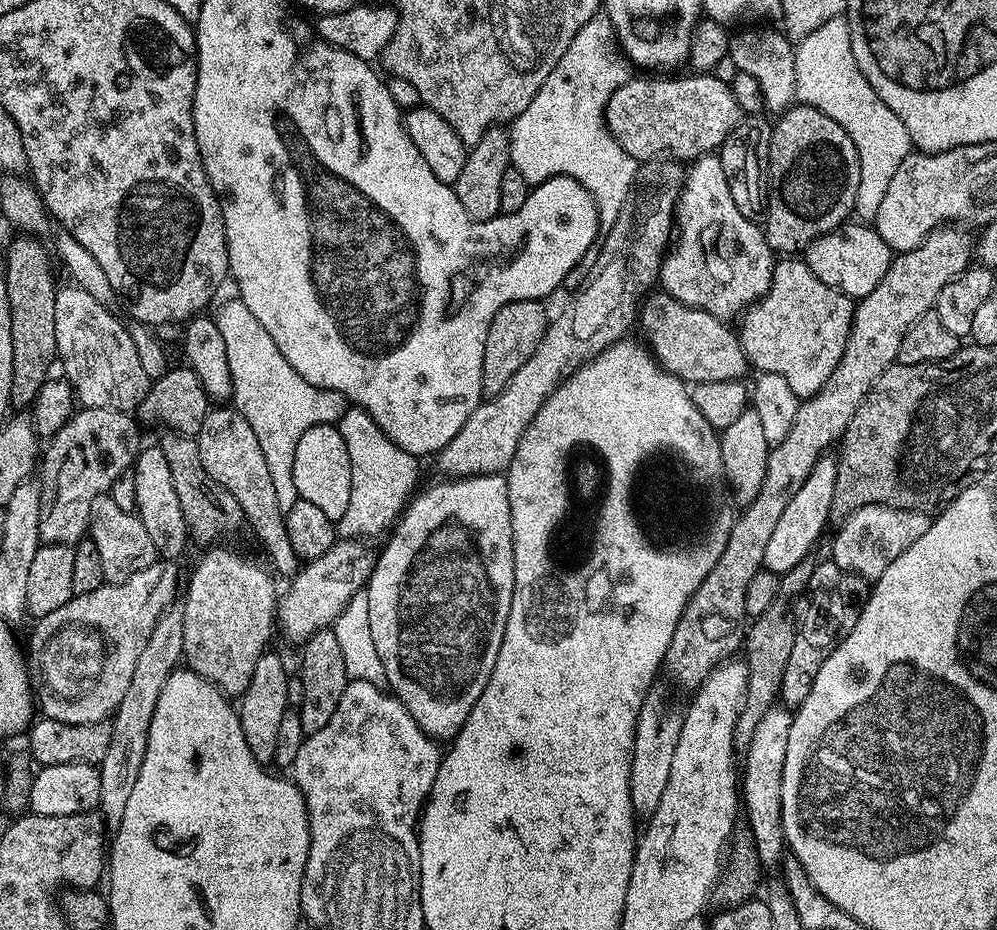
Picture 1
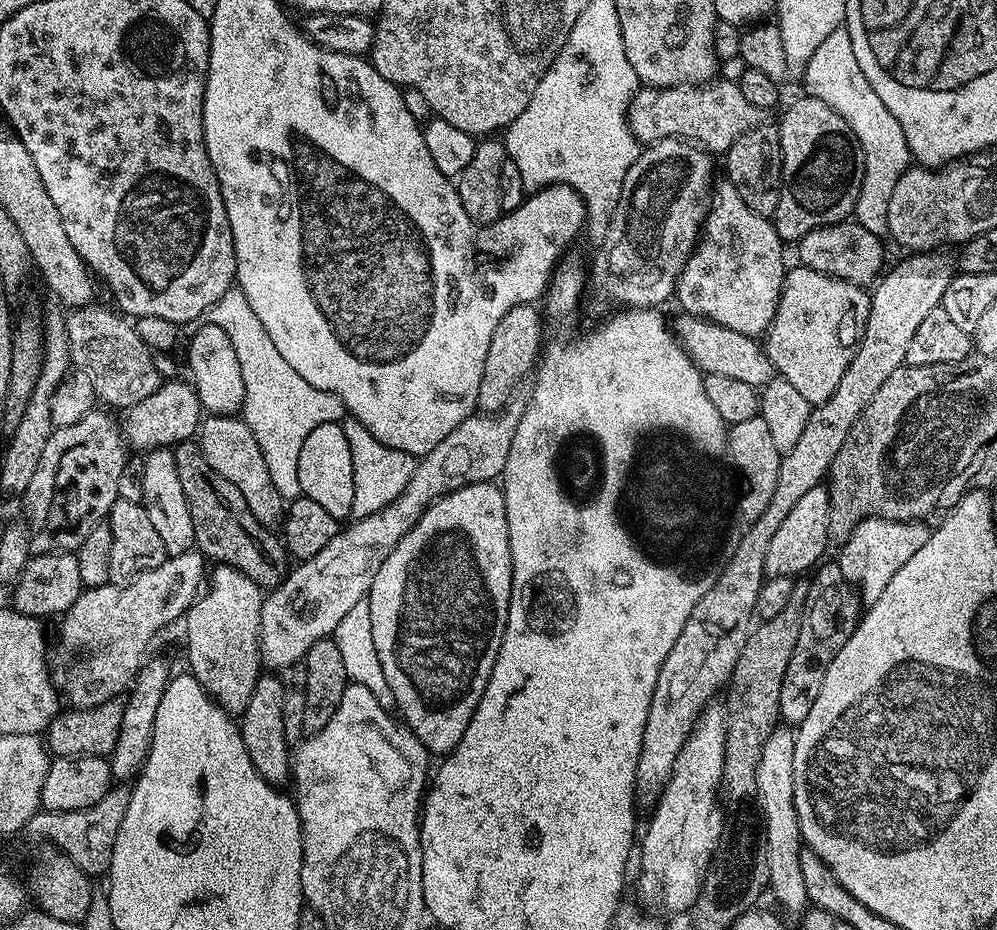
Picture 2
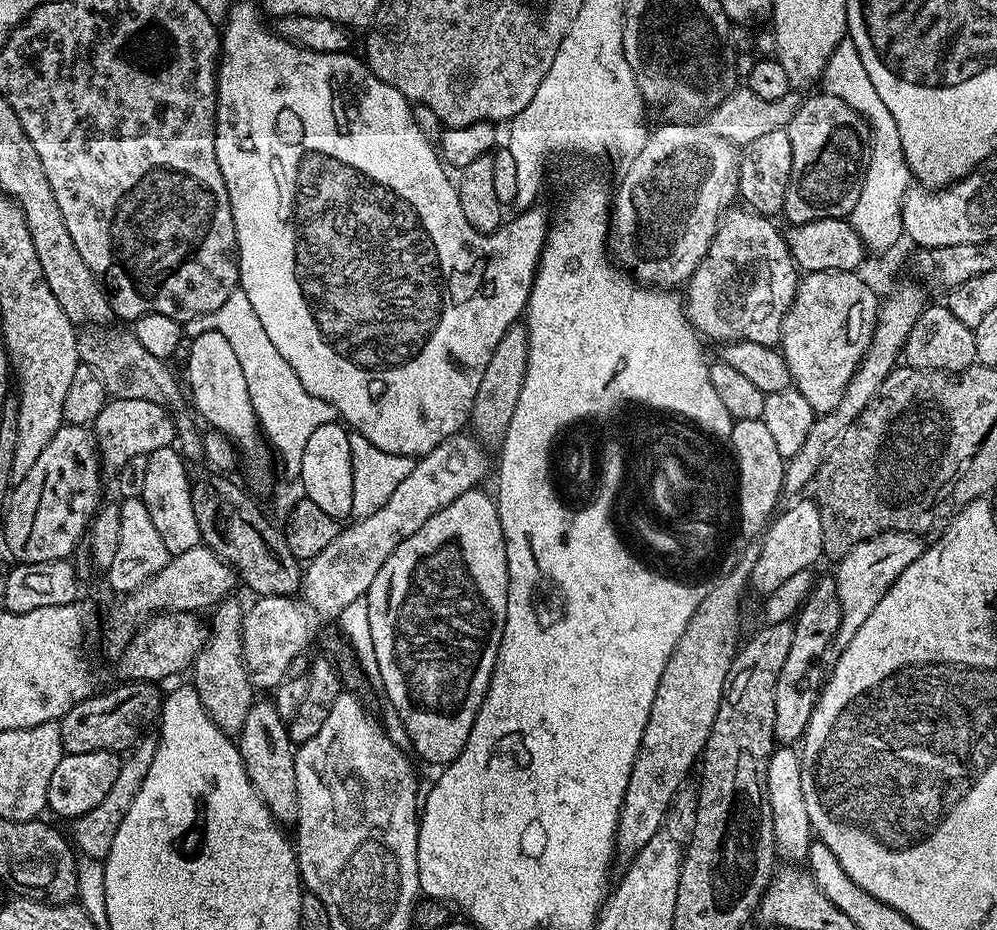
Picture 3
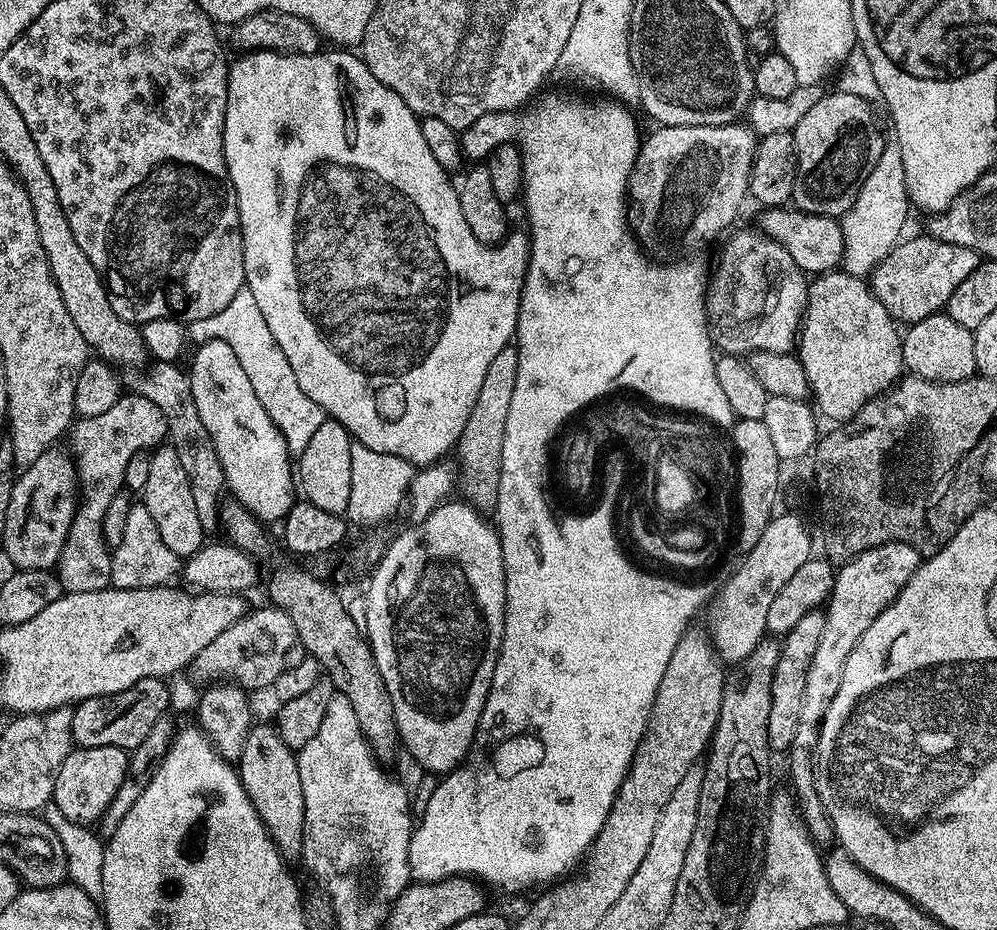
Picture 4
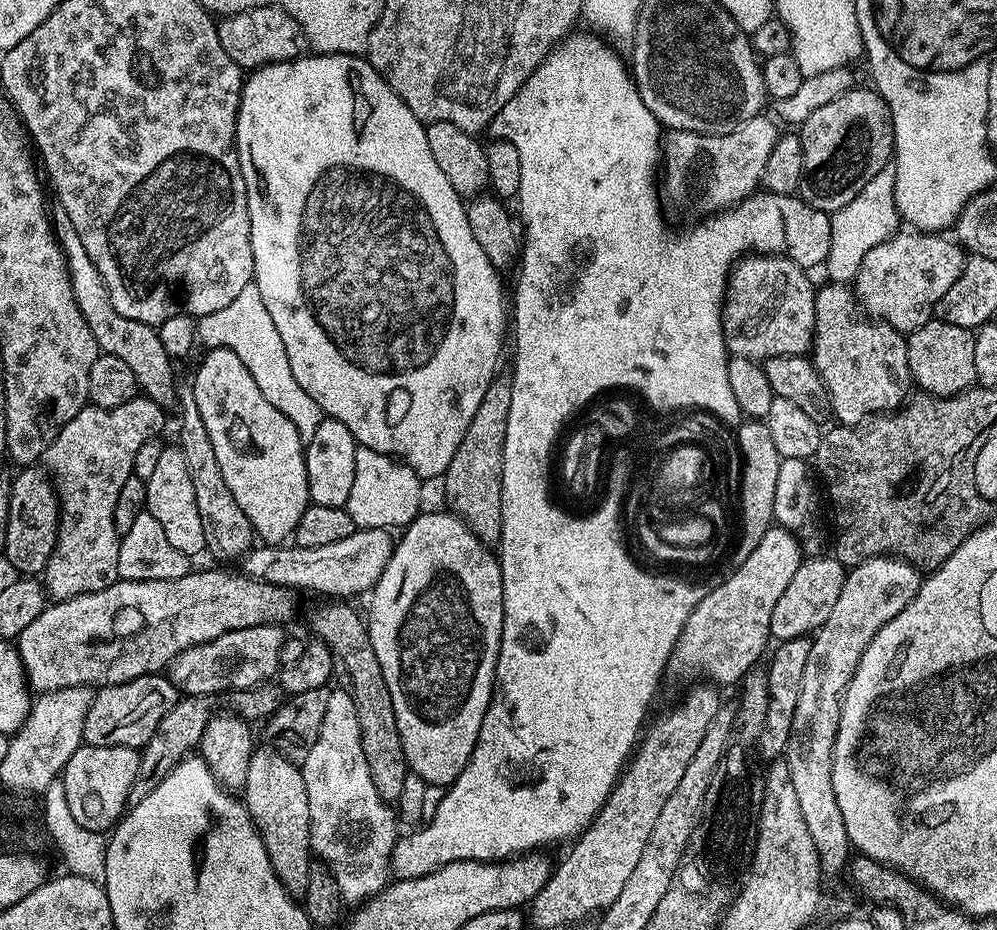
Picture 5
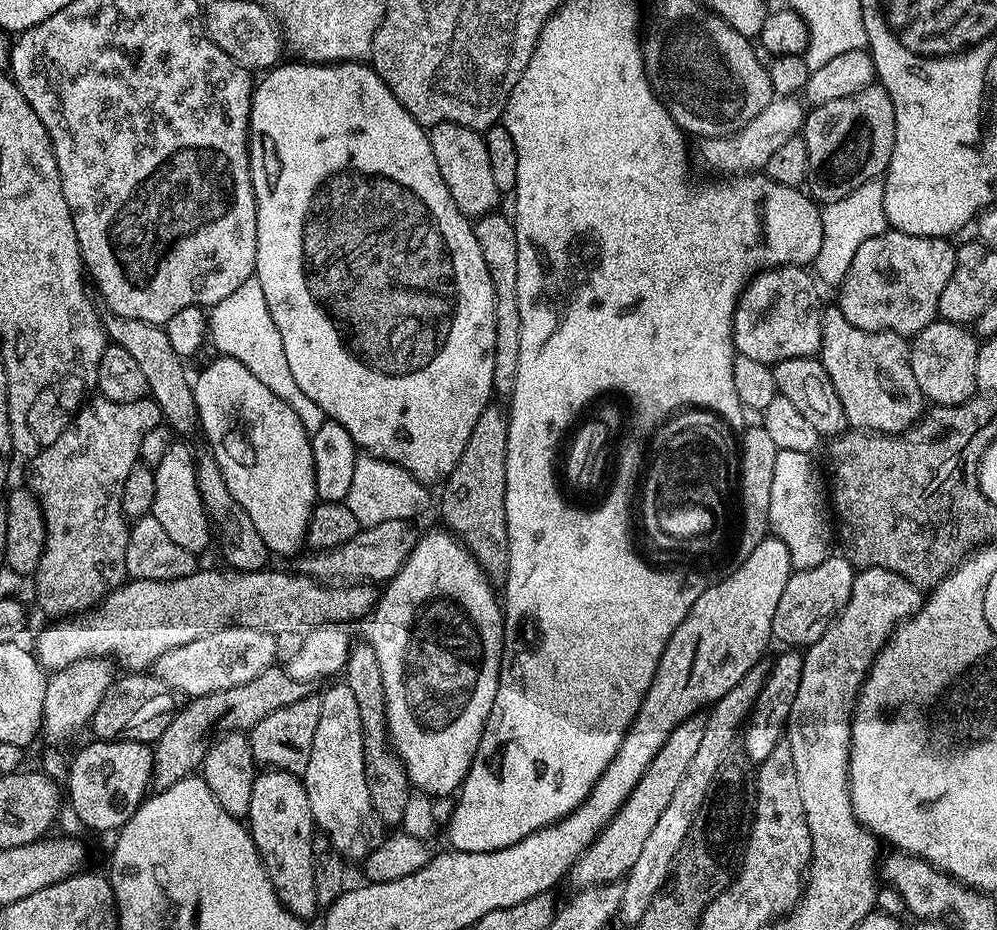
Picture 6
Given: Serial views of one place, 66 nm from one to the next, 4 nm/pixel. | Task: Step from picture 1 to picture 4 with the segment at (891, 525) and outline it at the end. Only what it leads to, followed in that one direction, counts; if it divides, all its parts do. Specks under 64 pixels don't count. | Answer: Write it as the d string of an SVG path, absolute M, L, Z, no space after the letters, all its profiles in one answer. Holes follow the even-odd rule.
M895 540L894 542L886 542L882 546L867 548L865 552L859 552L847 564L839 565L836 572L836 581L832 587L832 595L828 598L824 615L826 630L822 630L822 642L818 642L818 650L814 650L814 658L810 660L810 670L806 672L806 691L805 696L802 698L801 716L798 717L798 730L794 733L794 742L790 749L792 780L796 783L797 790L800 791L798 800L802 805L802 820L808 829L809 836L816 841L817 845L828 846L834 840L832 823L828 821L828 815L825 814L824 807L816 797L816 785L814 783L814 753L818 742L818 734L820 733L820 723L834 698L834 694L838 694L838 682L846 658L850 658L850 650L854 650L858 638L862 638L862 634L866 634L870 622L874 622L874 618L878 618L878 614L882 614L882 610L886 610L886 606L890 606L894 602L894 598L898 598L898 594L906 586L906 582L910 582L910 578L920 569L921 563L922 553L919 550L906 542Z

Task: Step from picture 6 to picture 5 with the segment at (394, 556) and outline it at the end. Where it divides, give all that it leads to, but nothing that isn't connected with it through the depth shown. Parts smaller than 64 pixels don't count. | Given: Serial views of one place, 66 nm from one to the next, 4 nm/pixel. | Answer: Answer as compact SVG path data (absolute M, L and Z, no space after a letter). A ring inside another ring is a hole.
M361 528L350 538L341 538L338 542L329 542L327 546L256 546L242 557L243 575L252 580L261 580L279 588L299 590L305 588L308 592L321 592L324 598L352 598L359 592L367 593L382 578L382 570L392 557L394 536L387 528Z

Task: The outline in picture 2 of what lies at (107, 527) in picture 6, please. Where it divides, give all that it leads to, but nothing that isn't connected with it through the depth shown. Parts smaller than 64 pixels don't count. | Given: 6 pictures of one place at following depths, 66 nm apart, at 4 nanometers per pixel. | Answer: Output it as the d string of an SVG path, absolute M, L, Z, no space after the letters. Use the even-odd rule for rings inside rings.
M165 379L160 388L150 394L150 398L142 398L142 402L128 405L123 413L122 431L125 441L131 447L133 444L143 450L166 448L180 444L183 440L191 440L197 435L202 421L200 393L185 380Z

